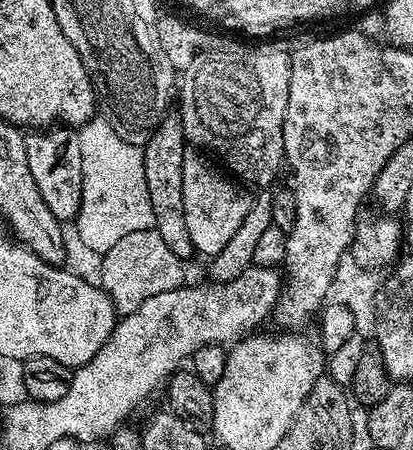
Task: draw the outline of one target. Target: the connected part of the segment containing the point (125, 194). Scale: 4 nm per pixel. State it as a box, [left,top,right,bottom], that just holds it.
[76,114,154,253]

